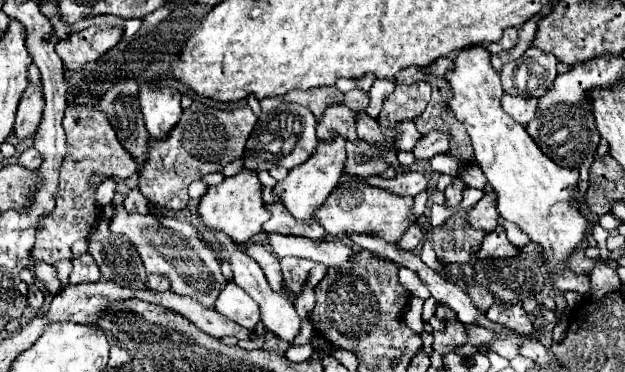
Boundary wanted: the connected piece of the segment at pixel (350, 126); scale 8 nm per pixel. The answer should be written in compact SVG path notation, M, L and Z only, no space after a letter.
M344 104L328 108L328 112L324 112L324 120L318 124L318 140L330 142L334 140L334 136L342 136L344 140L358 142L360 138L356 136L356 120L356 112L352 112Z

